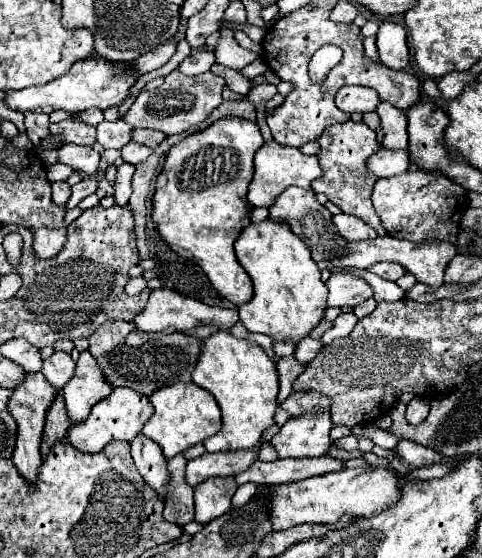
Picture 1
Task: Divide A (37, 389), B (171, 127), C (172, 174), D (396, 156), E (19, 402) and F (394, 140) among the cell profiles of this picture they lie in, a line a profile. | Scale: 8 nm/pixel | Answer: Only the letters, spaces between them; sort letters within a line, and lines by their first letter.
A E
B
C
D
F

